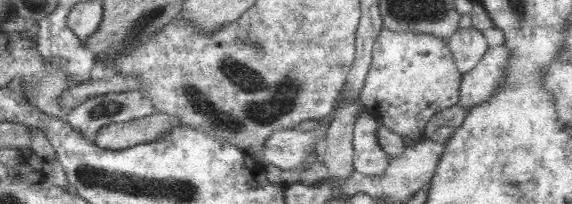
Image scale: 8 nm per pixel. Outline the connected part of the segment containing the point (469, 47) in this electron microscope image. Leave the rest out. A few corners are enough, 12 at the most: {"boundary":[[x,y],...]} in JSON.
{"boundary":[[475,26],[449,38],[455,66],[465,74],[477,66],[487,40]]}

